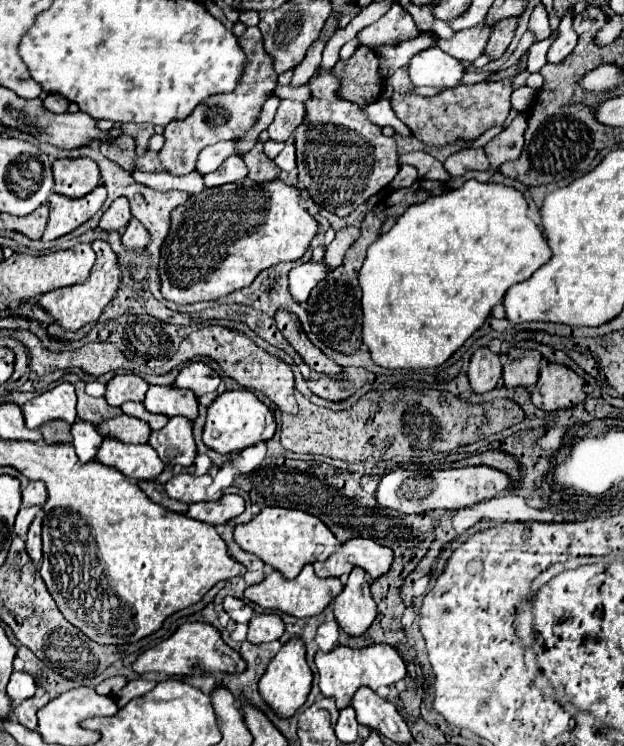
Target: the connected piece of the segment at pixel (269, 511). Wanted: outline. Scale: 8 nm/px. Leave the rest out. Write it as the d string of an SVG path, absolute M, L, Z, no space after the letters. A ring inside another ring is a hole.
M265 506L257 516L253 516L253 520L237 524L233 538L243 550L257 554L265 564L283 572L285 578L295 578L305 564L325 560L339 546L337 538L329 532L329 528L313 514L279 506Z

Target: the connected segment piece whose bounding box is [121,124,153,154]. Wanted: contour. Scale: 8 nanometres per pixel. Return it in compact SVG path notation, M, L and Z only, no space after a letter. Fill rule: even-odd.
M123 124L121 130L125 134L133 134L139 154L143 154L147 150L147 142L153 136L153 124Z

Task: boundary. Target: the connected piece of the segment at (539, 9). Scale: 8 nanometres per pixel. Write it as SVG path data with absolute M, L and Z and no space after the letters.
M537 4L533 8L533 14L531 14L531 20L529 20L529 30L535 32L537 40L543 40L551 34L551 28L549 28L549 16L547 16L547 10L543 4Z

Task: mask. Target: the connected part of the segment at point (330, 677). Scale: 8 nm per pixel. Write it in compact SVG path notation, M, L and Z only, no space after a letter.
M371 644L365 648L337 646L335 650L331 650L327 654L317 652L315 666L319 670L319 688L321 688L323 696L333 696L337 700L339 710L343 710L351 704L355 692L361 686L369 686L371 690L377 690L381 686L393 686L399 680L407 678L407 668L405 668L403 658L389 644Z

